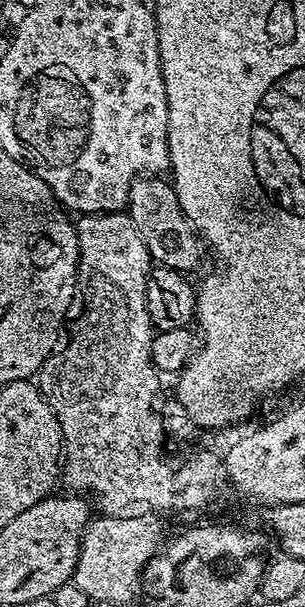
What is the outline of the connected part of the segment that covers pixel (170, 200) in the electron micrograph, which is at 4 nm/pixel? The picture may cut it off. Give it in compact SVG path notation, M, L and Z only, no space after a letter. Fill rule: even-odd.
M135 178L128 194L128 215L136 226L136 234L144 238L151 261L163 268L174 268L183 274L190 271L202 260L204 244L193 224L184 214L180 200L176 198L173 183L166 178Z

